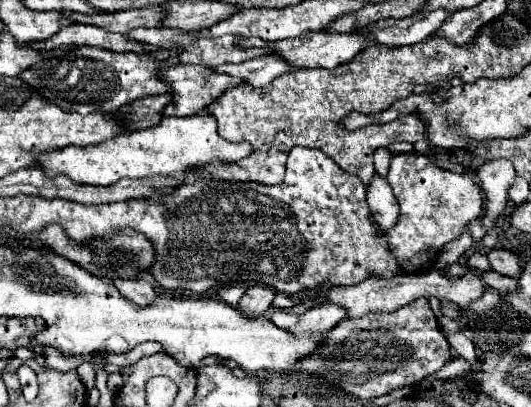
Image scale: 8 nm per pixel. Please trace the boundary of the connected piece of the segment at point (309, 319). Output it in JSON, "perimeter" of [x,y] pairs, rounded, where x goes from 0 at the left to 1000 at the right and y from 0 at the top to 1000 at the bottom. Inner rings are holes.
{"perimeter":[[[608,742],[578,762],[567,776],[548,771],[548,767],[525,767],[525,762],[507,767],[507,786],[522,806],[533,806],[552,821],[574,821],[574,816],[612,821],[620,806],[631,806],[650,781],[653,781],[650,757],[642,757],[638,747],[623,747],[623,742]]]}

